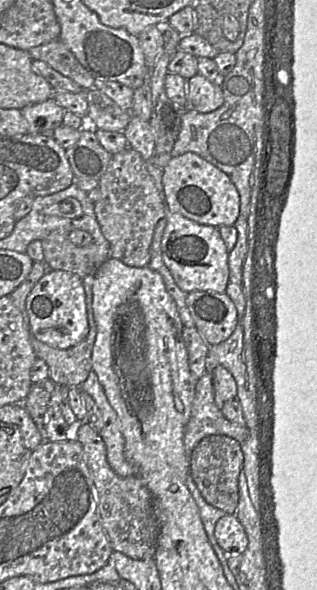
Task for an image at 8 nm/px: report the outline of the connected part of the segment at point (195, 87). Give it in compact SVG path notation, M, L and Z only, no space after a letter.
M195 74L187 79L184 107L201 113L212 112L222 106L224 96L221 86L215 85L204 76Z

